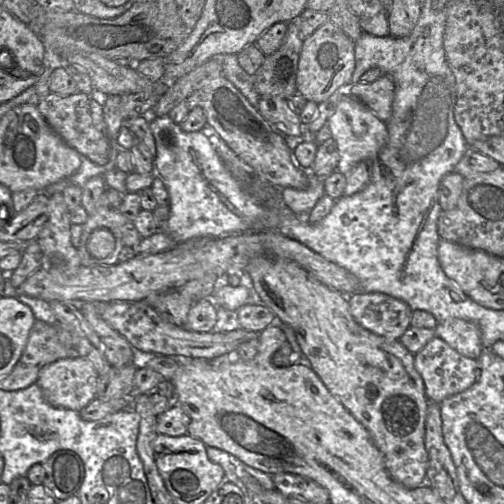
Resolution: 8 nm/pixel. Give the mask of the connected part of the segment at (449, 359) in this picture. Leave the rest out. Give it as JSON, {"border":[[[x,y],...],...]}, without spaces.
{"border":[[[434,336],[420,351],[414,354],[414,364],[423,379],[429,401],[440,404],[444,399],[471,387],[479,377],[479,363],[459,354],[441,338]]]}

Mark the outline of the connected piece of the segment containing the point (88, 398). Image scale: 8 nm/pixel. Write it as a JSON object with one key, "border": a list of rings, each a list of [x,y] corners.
{"border":[[[72,355],[43,367],[36,384],[51,406],[80,411],[96,398],[98,379],[91,361]]]}

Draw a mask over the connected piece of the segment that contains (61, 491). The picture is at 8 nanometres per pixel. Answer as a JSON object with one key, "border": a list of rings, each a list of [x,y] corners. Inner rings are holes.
{"border":[[[59,450],[42,463],[44,477],[42,485],[56,501],[77,496],[84,479],[84,464],[70,450]]]}

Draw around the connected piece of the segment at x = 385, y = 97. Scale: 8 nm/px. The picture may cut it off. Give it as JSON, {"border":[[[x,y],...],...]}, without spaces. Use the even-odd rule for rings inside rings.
{"border":[[[383,74],[371,83],[355,83],[348,87],[347,93],[362,102],[383,122],[390,120],[395,85],[388,75]]]}

